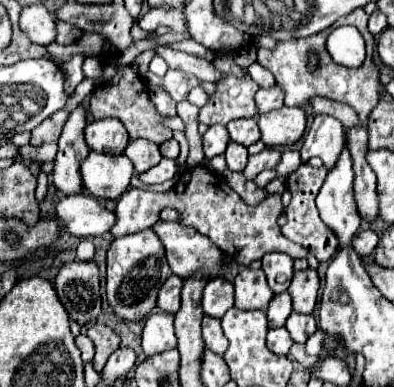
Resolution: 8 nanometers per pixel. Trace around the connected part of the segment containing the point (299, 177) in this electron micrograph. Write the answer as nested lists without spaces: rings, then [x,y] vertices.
[[[306,163],[300,165],[300,171],[290,173],[286,179],[286,187],[292,193],[292,201],[286,207],[286,225],[282,225],[282,235],[288,237],[290,241],[302,245],[304,249],[310,251],[312,257],[316,257],[318,261],[330,261],[334,251],[338,249],[338,239],[334,239],[334,233],[320,221],[318,217],[318,209],[314,205],[314,199],[322,187],[322,181],[326,179],[326,169],[314,169]]]

